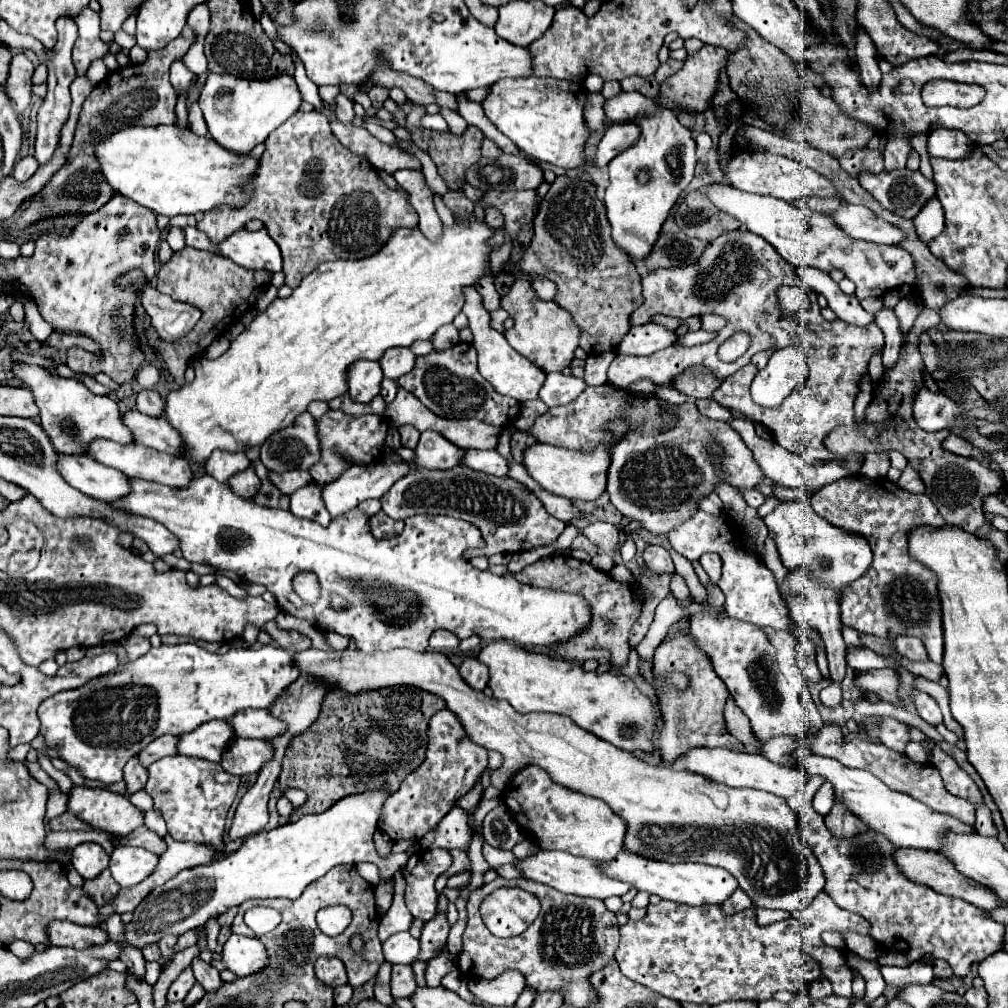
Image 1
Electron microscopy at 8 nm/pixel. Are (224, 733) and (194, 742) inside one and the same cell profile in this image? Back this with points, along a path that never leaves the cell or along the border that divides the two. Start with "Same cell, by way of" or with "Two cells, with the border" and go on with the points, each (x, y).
Same cell, by way of (195, 747)

